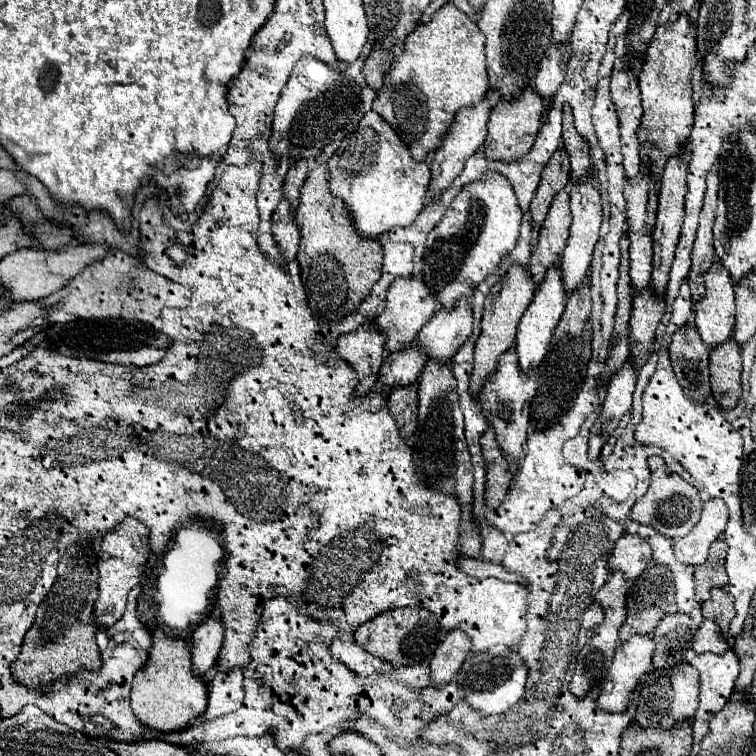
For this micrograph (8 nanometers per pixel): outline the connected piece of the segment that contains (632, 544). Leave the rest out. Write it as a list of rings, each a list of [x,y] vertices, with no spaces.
[[[625,533],[617,543],[609,557],[609,565],[613,571],[623,571],[627,579],[635,579],[643,573],[647,563],[651,561],[651,545],[645,537]]]

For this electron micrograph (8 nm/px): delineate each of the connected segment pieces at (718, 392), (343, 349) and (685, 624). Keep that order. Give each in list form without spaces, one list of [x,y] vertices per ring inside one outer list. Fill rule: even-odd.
[[[733,335],[725,341],[725,345],[711,349],[709,369],[715,401],[725,409],[735,407],[741,395],[741,349],[737,341],[733,341]]]
[[[365,321],[357,331],[341,335],[337,351],[359,375],[357,395],[367,395],[377,381],[385,353],[385,337],[381,337],[377,325],[373,325],[373,321]]]
[[[669,613],[661,619],[657,629],[653,631],[655,639],[655,653],[653,653],[653,667],[665,669],[675,665],[683,659],[685,651],[693,645],[697,625],[685,613]]]

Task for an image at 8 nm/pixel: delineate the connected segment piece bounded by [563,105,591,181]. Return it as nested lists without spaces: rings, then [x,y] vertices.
[[[569,105],[563,109],[563,149],[571,155],[571,177],[573,181],[583,179],[589,173],[591,157],[589,157],[589,145],[583,137],[579,137],[575,125],[573,125],[573,113]]]

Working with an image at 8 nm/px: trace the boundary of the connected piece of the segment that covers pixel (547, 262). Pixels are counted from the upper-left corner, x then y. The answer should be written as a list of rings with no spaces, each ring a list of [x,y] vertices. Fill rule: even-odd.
[[[561,189],[551,203],[551,209],[539,229],[537,245],[533,247],[533,253],[531,253],[531,275],[535,283],[541,283],[545,277],[545,271],[555,261],[559,261],[567,243],[569,227],[571,227],[569,193]]]

